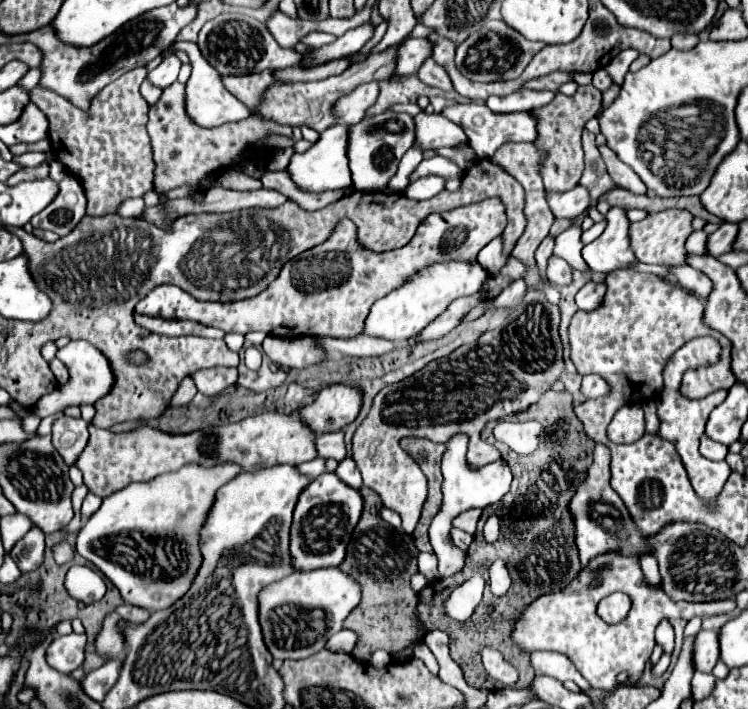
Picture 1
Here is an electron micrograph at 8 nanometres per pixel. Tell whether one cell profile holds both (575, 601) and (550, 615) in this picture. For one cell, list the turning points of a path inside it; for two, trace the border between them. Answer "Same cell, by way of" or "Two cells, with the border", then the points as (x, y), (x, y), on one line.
Same cell, by way of (558, 602)

